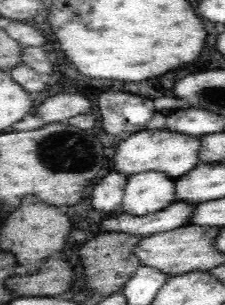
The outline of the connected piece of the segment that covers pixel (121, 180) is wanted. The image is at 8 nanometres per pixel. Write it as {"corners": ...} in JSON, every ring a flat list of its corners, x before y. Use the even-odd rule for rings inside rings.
{"corners":[[115,171,109,172,105,178,101,178,91,192,91,206,101,212,118,211,125,194,128,177]]}

